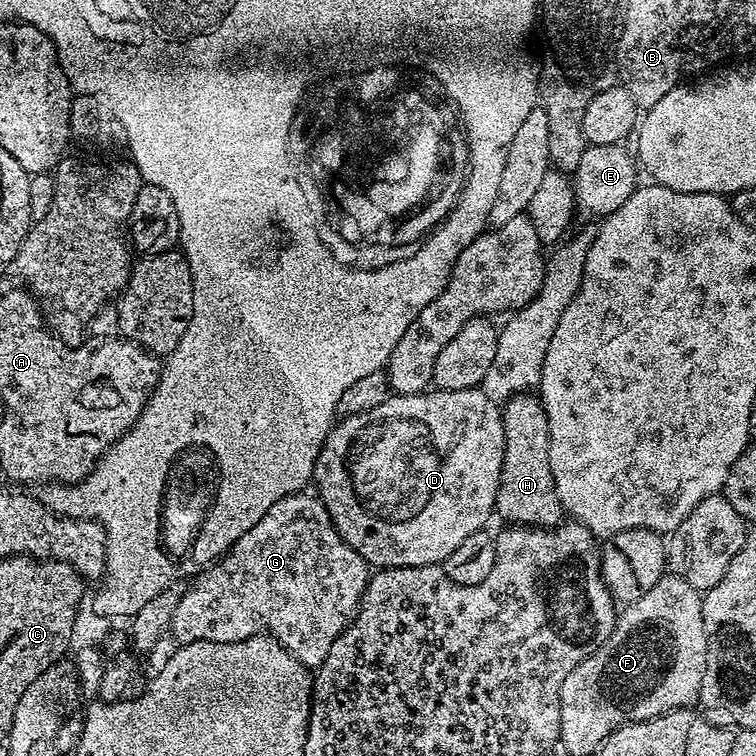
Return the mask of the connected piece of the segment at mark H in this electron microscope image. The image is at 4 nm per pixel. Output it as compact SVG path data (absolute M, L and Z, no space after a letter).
M536 394L511 396L503 405L504 461L496 487L495 515L516 526L555 529L561 513L548 512L557 507L554 474L550 470L550 438L544 406Z

